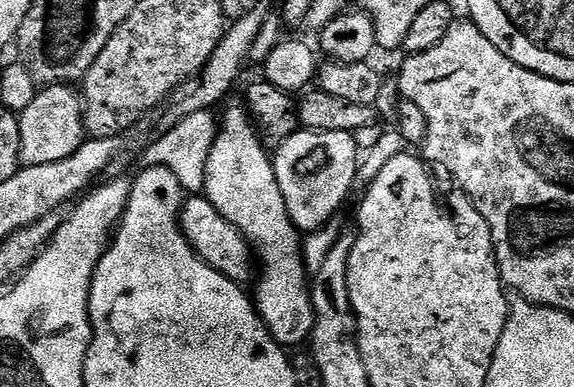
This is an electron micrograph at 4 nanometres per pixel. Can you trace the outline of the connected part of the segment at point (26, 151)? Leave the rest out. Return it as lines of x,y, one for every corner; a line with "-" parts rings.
72,85
46,86
38,89
35,100
20,111
19,136
21,160
25,166
55,164
55,160
67,160
87,141
83,98

